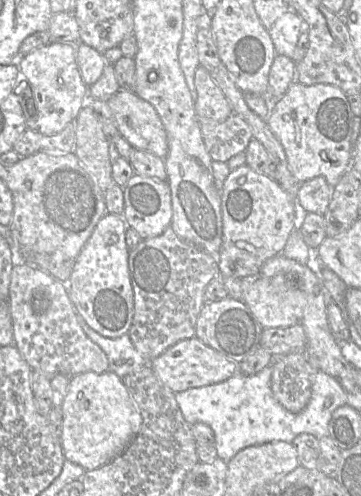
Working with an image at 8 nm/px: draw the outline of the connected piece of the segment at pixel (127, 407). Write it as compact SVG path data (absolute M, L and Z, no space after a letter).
M109 370L72 376L61 410L63 424L60 440L64 457L85 471L97 469L122 454L142 424L141 414L122 379Z

